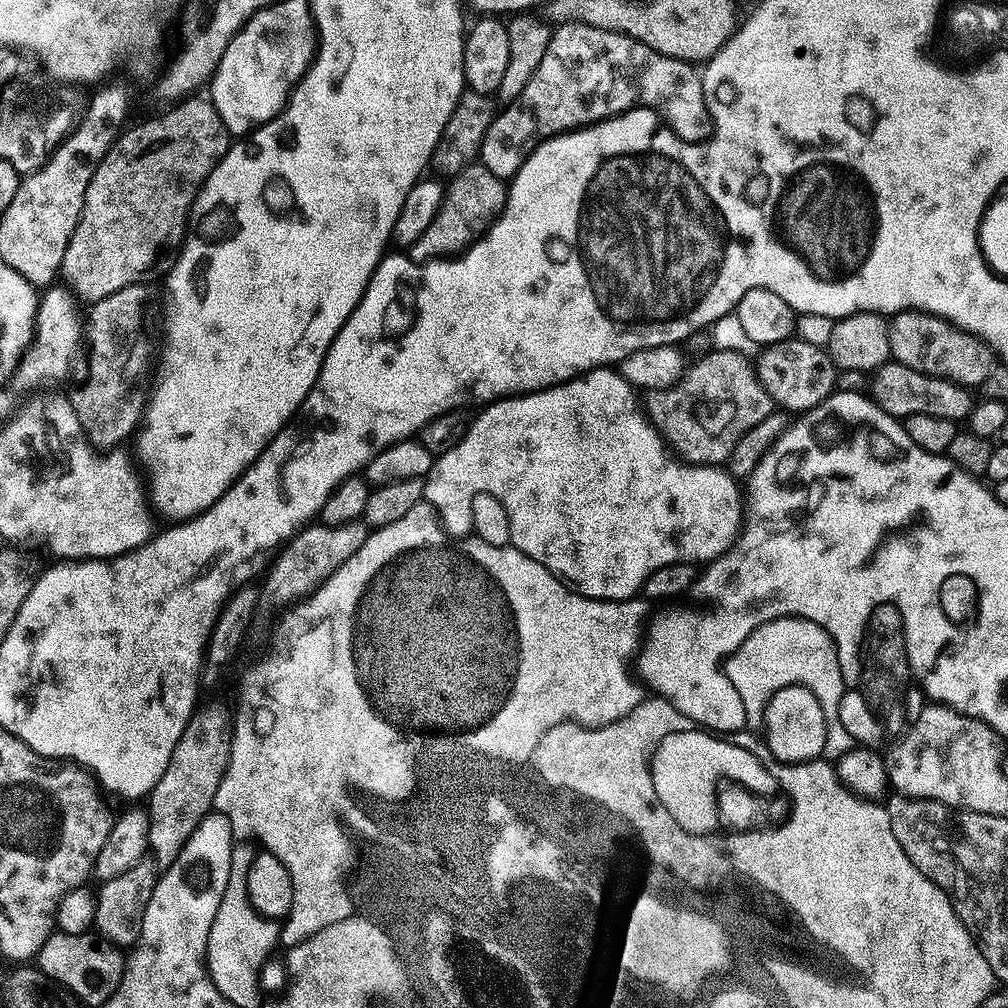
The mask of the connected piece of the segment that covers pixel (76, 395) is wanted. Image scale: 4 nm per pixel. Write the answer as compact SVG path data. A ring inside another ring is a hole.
M143 283L131 284L95 301L82 324L82 351L71 362L72 389L66 395L84 439L96 450L120 446L142 418L146 392L140 387L154 360L154 344L152 348L144 329L144 287Z

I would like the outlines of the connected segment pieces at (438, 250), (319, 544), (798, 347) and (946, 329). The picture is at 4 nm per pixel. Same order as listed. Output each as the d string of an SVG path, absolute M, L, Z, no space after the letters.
M473 162L461 169L460 172L455 173L449 180L452 181L447 181L444 190L444 200L440 203L440 209L436 217L426 226L422 238L418 238L418 242L414 242L411 248L407 249L406 255L408 259L417 262L427 262L463 253L473 240L483 236L488 231L488 225L504 211L504 201L506 199L505 181L499 180L494 174L490 174L490 170L486 170L483 164Z
M316 522L301 528L287 544L279 549L275 557L277 560L273 562L272 569L264 580L263 599L265 596L274 607L284 610L311 596L320 585L326 583L335 574L336 568L340 567L342 562L346 562L358 550L369 533L369 529L360 522L338 526Z
M789 338L767 345L755 357L754 367L756 376L762 382L766 394L770 394L773 405L792 414L807 412L809 408L831 396L836 388L838 369L827 351L818 346L810 346L810 342L799 338Z
M909 310L895 313L888 325L888 333L892 351L891 359L902 366L910 366L910 370L918 370L922 374L937 376L955 384L980 386L983 385L986 374L990 374L990 370L994 367L994 353L984 341L971 336L969 332L962 331L949 320L944 320L940 316L931 316L928 312Z

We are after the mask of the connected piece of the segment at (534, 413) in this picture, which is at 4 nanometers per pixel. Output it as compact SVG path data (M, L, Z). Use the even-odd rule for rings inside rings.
M601 366L598 368L591 368L589 372L581 372L580 375L575 376L573 380L567 380L564 384L556 384L553 388L541 388L538 392L525 392L519 396L505 396L499 400L491 401L487 406L481 410L477 416L471 417L468 428L464 432L464 437L457 442L454 446L450 446L450 450L439 453L433 459L432 468L427 476L423 477L424 482L424 495L423 499L428 501L437 509L444 526L452 530L455 524L467 525L469 523L470 502L479 492L492 494L502 502L505 507L506 514L509 515L509 528L511 541L510 544L513 548L518 549L522 554L526 554L530 558L534 558L538 562L542 562L546 566L546 570L550 570L555 576L559 576L561 580L567 582L575 591L580 592L583 596L589 596L595 600L630 600L637 595L636 592L640 587L649 583L650 577L654 570L658 570L662 566L670 566L671 564L694 564L699 565L701 562L707 562L720 556L721 553L727 551L729 545L736 539L738 533L742 528L742 488L738 485L737 477L730 475L730 473L720 466L709 466L707 464L690 464L677 458L666 447L664 440L656 433L656 427L649 423L647 415L638 407L638 396L636 400L637 389L628 384L626 378L620 376L619 371L612 366Z

